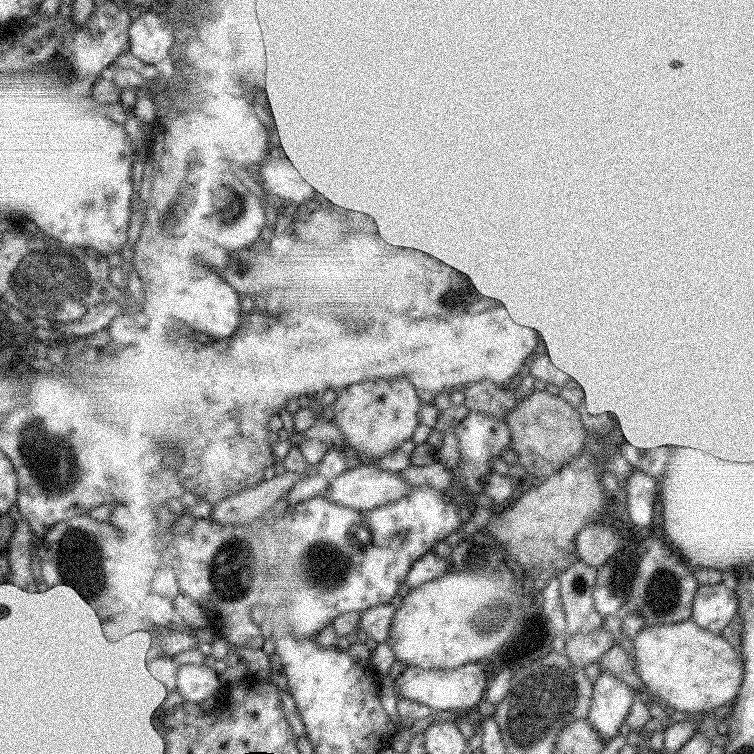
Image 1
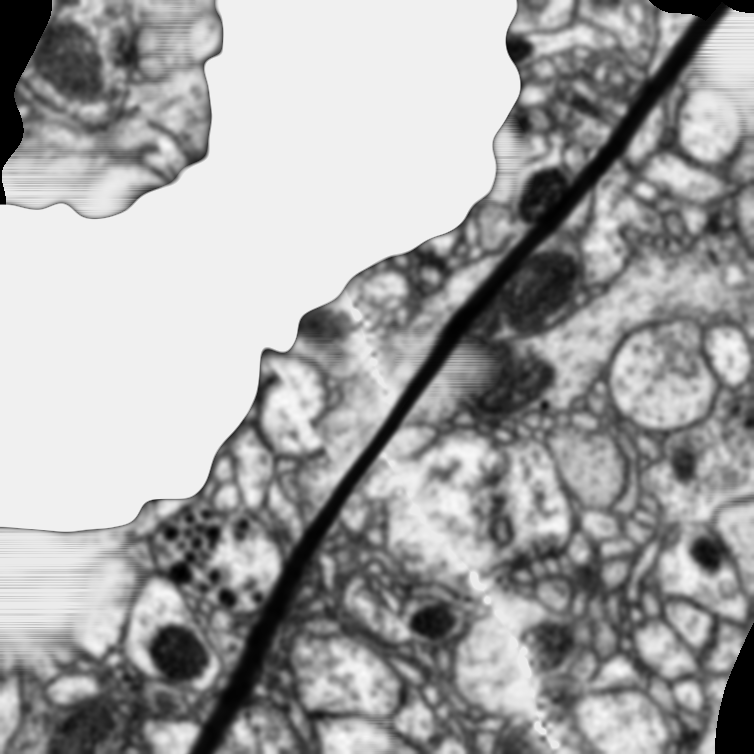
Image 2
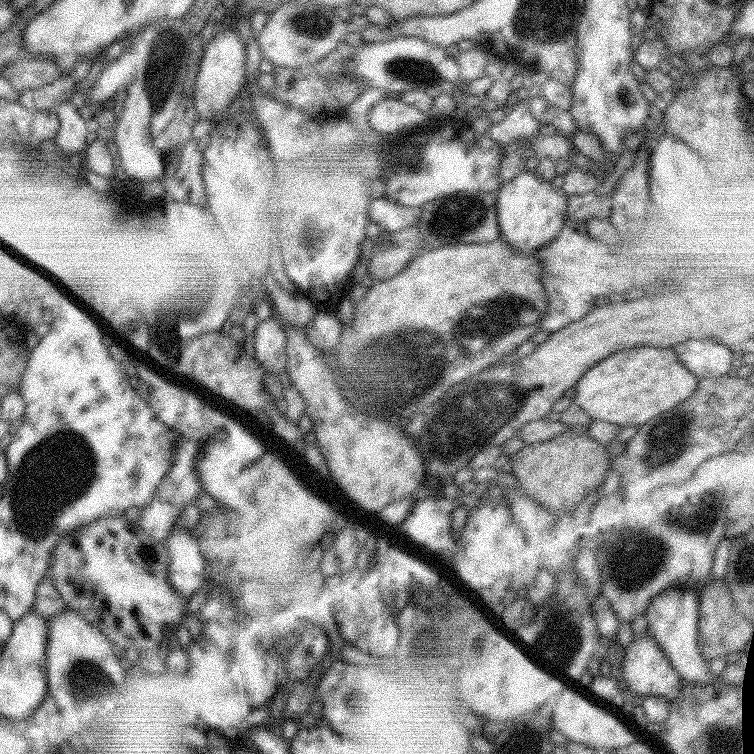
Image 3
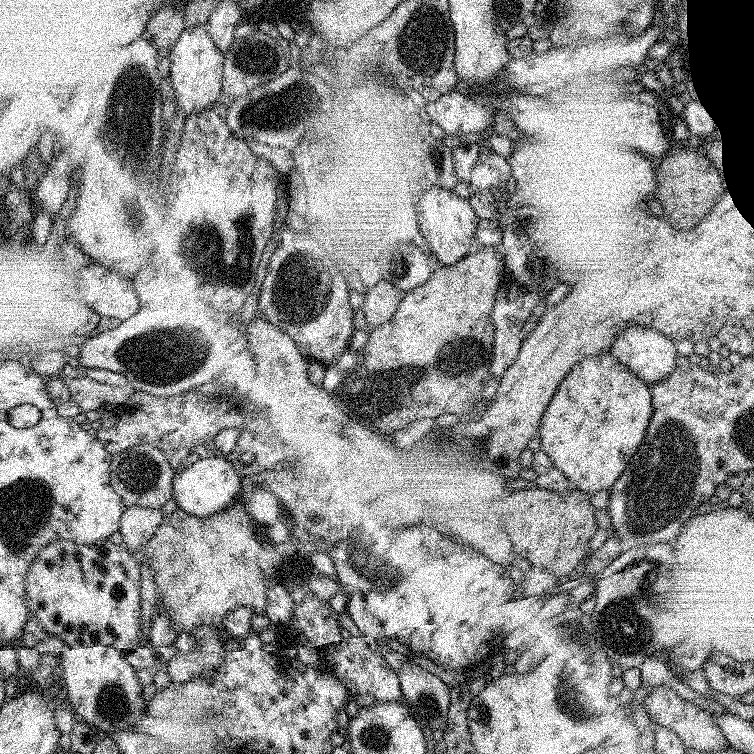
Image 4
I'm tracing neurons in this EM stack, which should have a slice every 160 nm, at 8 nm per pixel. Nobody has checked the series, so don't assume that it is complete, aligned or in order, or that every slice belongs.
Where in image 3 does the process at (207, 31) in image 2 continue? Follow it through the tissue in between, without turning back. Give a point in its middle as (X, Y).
(101, 161)

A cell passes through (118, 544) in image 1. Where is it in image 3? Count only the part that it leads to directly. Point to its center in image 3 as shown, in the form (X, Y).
(19, 682)

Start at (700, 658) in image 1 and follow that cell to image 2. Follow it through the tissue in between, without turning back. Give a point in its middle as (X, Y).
(629, 728)

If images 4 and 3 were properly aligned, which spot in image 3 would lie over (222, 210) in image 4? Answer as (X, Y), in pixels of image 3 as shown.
(239, 153)

